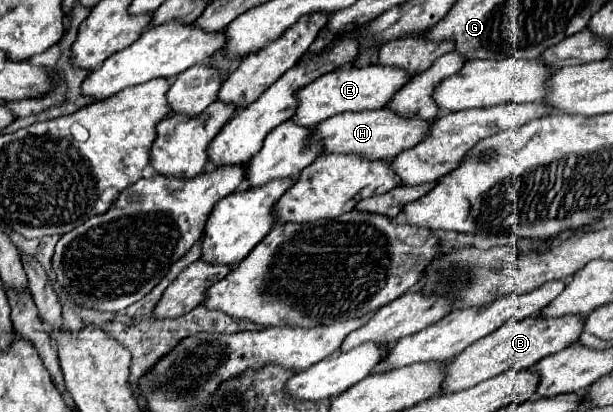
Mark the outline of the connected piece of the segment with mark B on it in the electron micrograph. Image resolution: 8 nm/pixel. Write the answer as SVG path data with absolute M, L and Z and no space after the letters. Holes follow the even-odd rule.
M530 317L522 321L516 321L516 319L506 321L500 329L478 339L446 365L440 393L458 393L458 389L474 387L476 383L496 377L498 373L506 369L530 369L542 357L554 355L566 349L568 345L576 343L578 329L582 329L582 317L562 317L562 319ZM454 385L462 385L462 387L454 391Z

